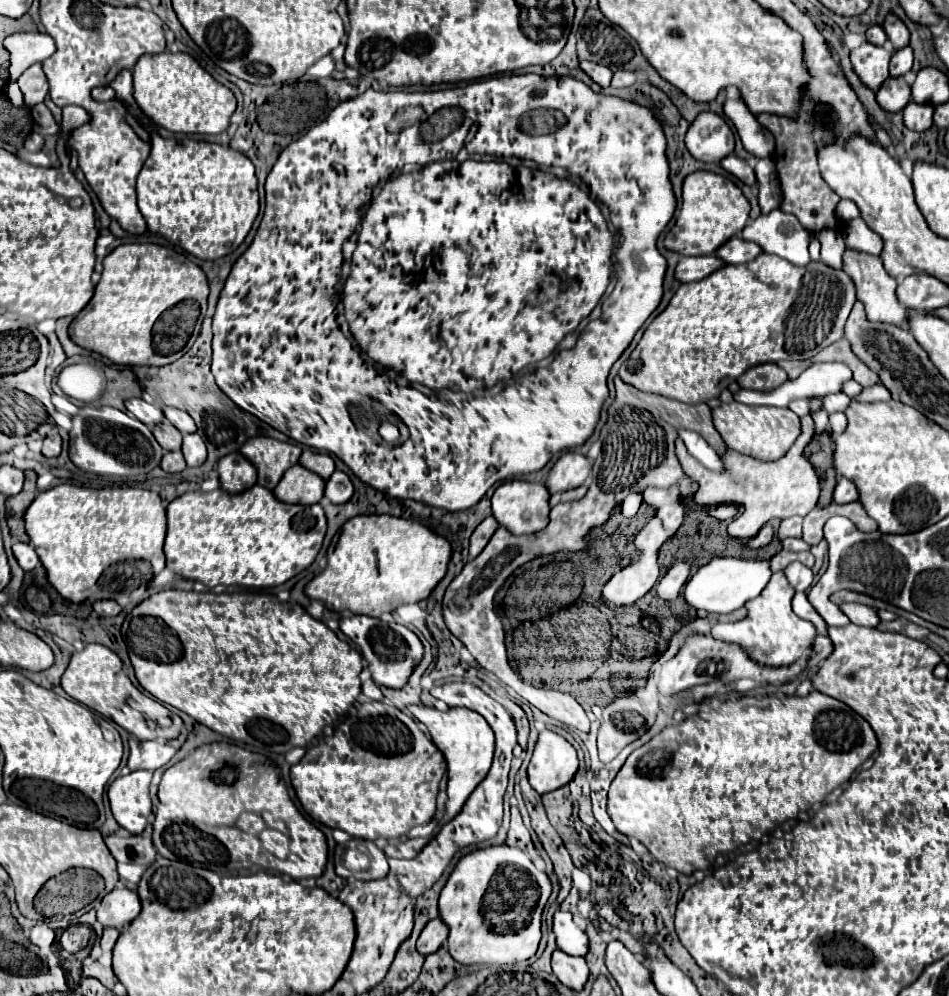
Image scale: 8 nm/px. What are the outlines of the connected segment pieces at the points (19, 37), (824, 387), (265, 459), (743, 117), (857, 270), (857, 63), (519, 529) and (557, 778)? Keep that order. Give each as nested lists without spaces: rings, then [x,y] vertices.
[[[14,33],[6,37],[4,47],[10,51],[10,79],[18,78],[32,63],[44,61],[54,53],[54,41],[46,37],[46,33]]]
[[[816,363],[808,367],[798,379],[786,381],[774,391],[748,391],[734,393],[734,401],[744,405],[774,405],[788,407],[792,399],[826,397],[828,393],[840,393],[842,385],[852,379],[852,371],[842,363]]]
[[[260,435],[260,437],[252,437],[250,441],[246,441],[240,453],[244,453],[248,461],[256,465],[258,485],[266,489],[274,489],[278,481],[282,479],[282,475],[292,465],[298,463],[302,455],[302,447]]]
[[[730,86],[726,91],[724,115],[736,127],[744,149],[756,157],[770,157],[776,147],[772,133],[766,127],[762,127],[758,123],[758,119],[750,113],[750,109],[746,107],[746,103],[736,87]]]
[[[846,249],[842,255],[842,269],[852,277],[858,291],[858,299],[864,303],[870,321],[886,321],[886,323],[902,325],[906,329],[906,307],[902,307],[896,299],[896,279],[886,273],[880,257],[856,249]]]
[[[868,41],[850,51],[850,61],[854,71],[872,91],[878,91],[882,81],[888,77],[890,57],[892,53],[888,53],[884,47],[872,45]]]
[[[520,479],[504,481],[492,495],[492,515],[502,527],[510,529],[510,533],[514,535],[536,533],[548,525],[548,513],[550,513],[548,499],[550,499],[550,493],[544,483],[530,483]]]
[[[544,729],[528,765],[528,781],[542,795],[566,785],[578,771],[576,749],[558,733]]]

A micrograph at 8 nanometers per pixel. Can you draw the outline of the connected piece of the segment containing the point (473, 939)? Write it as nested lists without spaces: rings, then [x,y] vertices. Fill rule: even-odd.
[[[490,845],[464,855],[450,873],[440,893],[440,917],[450,927],[448,951],[462,965],[510,965],[526,961],[538,951],[540,915],[550,897],[552,885],[544,871],[538,871],[530,857],[510,845]]]

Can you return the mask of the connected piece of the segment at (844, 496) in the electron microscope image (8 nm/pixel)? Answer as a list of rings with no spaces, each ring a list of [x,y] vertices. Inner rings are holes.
[[[842,477],[836,485],[836,491],[834,491],[834,501],[836,503],[852,503],[858,499],[858,489],[852,481],[848,481],[846,477]]]

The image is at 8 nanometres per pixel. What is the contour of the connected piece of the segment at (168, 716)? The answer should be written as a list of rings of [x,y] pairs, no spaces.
[[[88,643],[82,651],[74,653],[68,669],[62,675],[62,689],[88,709],[94,709],[100,715],[110,717],[120,727],[134,733],[140,741],[155,740],[160,737],[171,740],[178,737],[181,732],[182,719],[168,711],[154,697],[148,697],[140,689],[136,689],[128,679],[128,675],[124,673],[120,657],[104,645]]]

